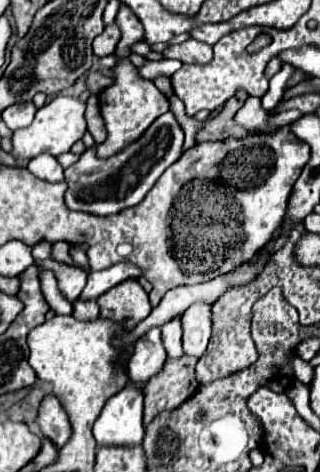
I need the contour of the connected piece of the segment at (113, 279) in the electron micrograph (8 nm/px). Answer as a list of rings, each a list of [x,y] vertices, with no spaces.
[[[118,263],[118,265],[104,269],[104,271],[90,271],[88,283],[86,283],[80,299],[86,299],[86,301],[96,299],[102,293],[106,293],[110,287],[122,283],[128,277],[140,277],[140,269],[130,263]]]

